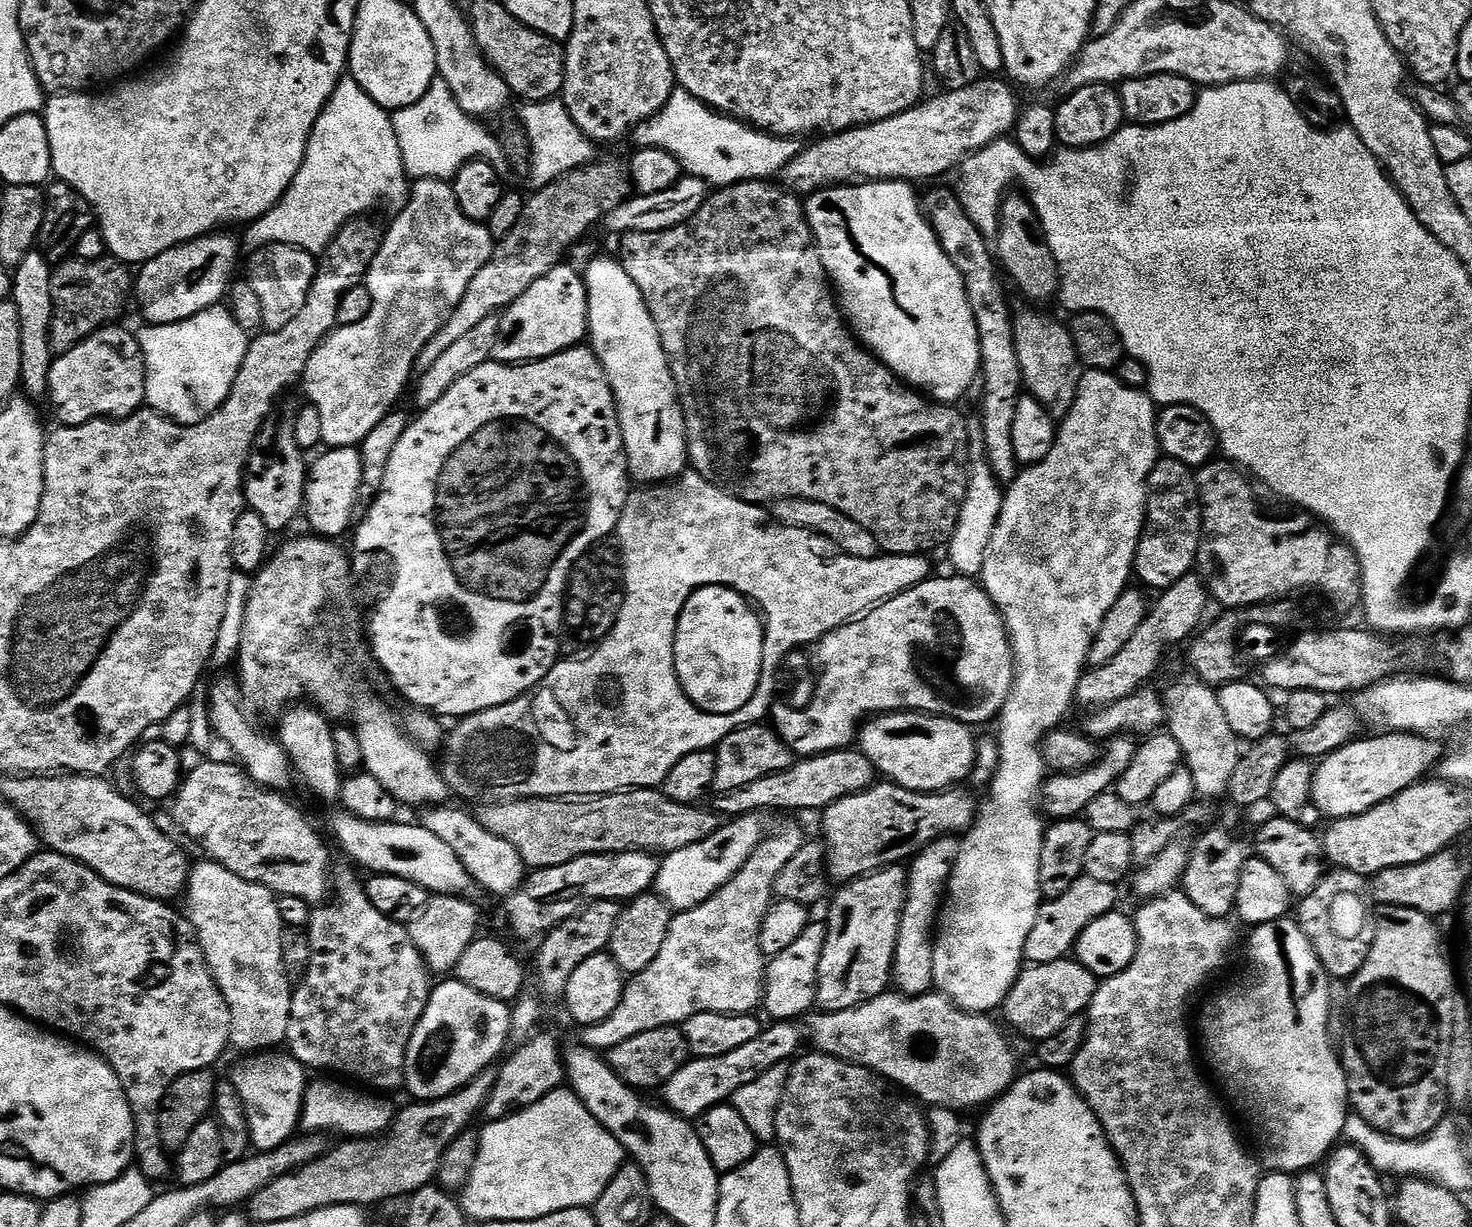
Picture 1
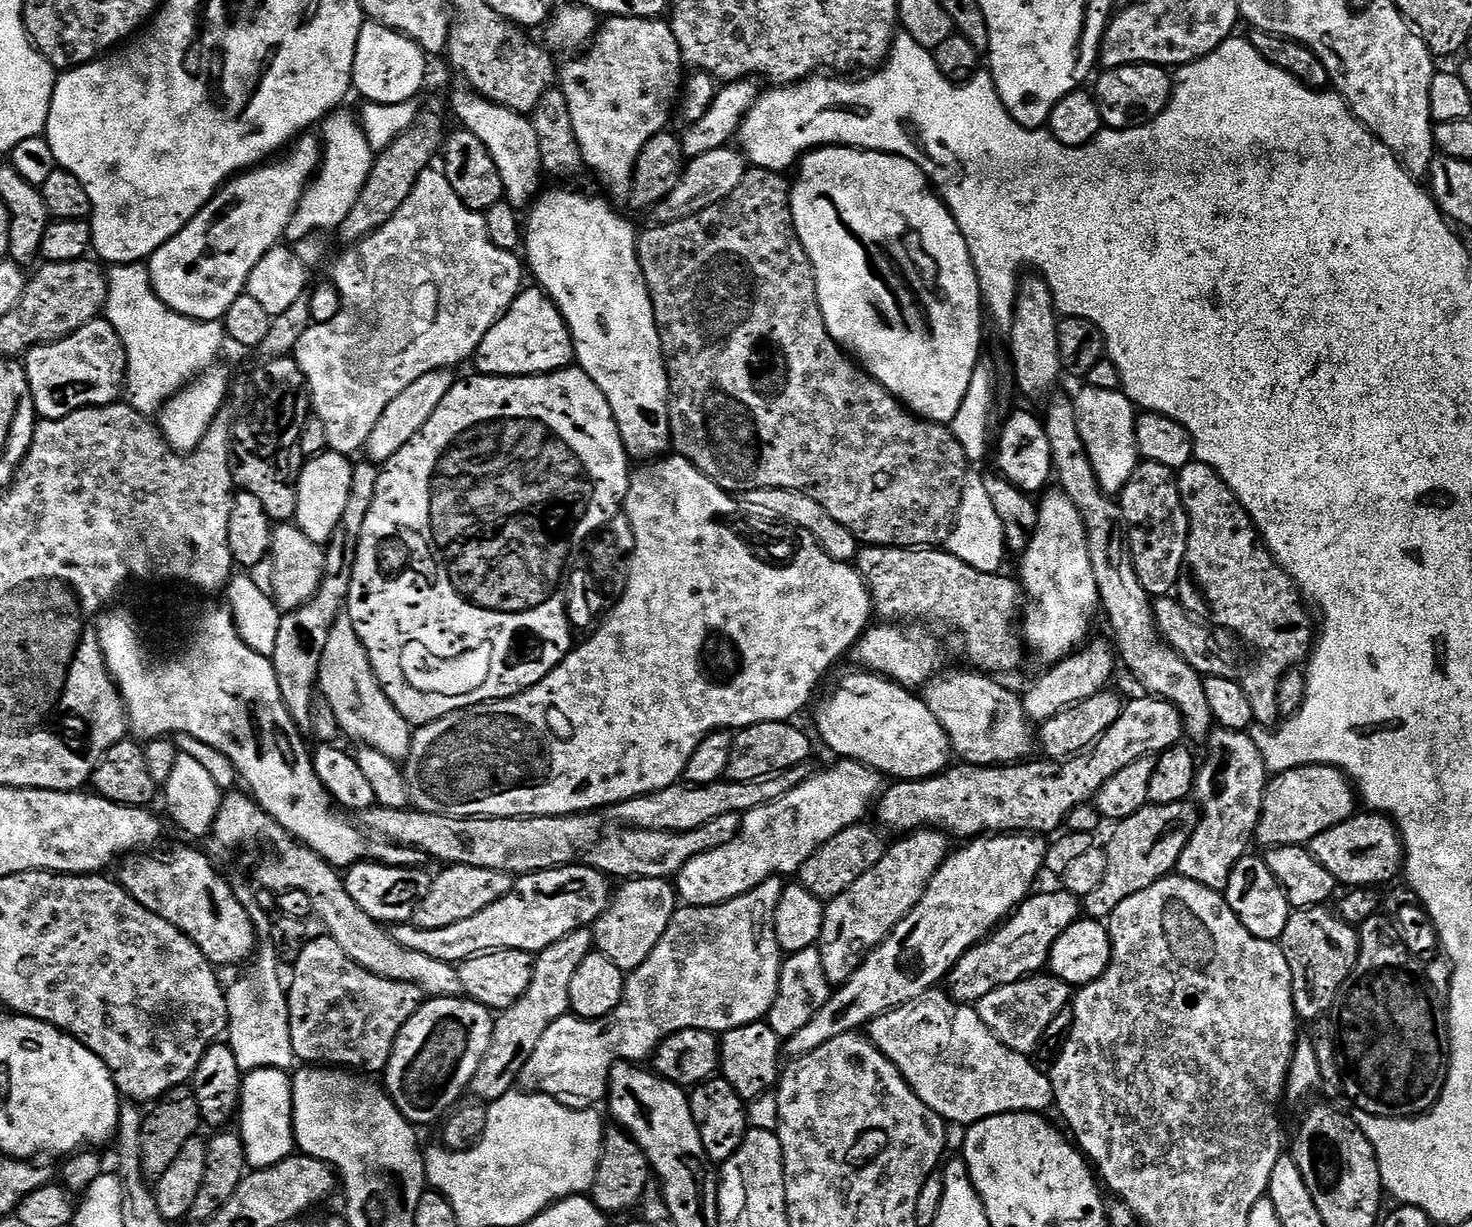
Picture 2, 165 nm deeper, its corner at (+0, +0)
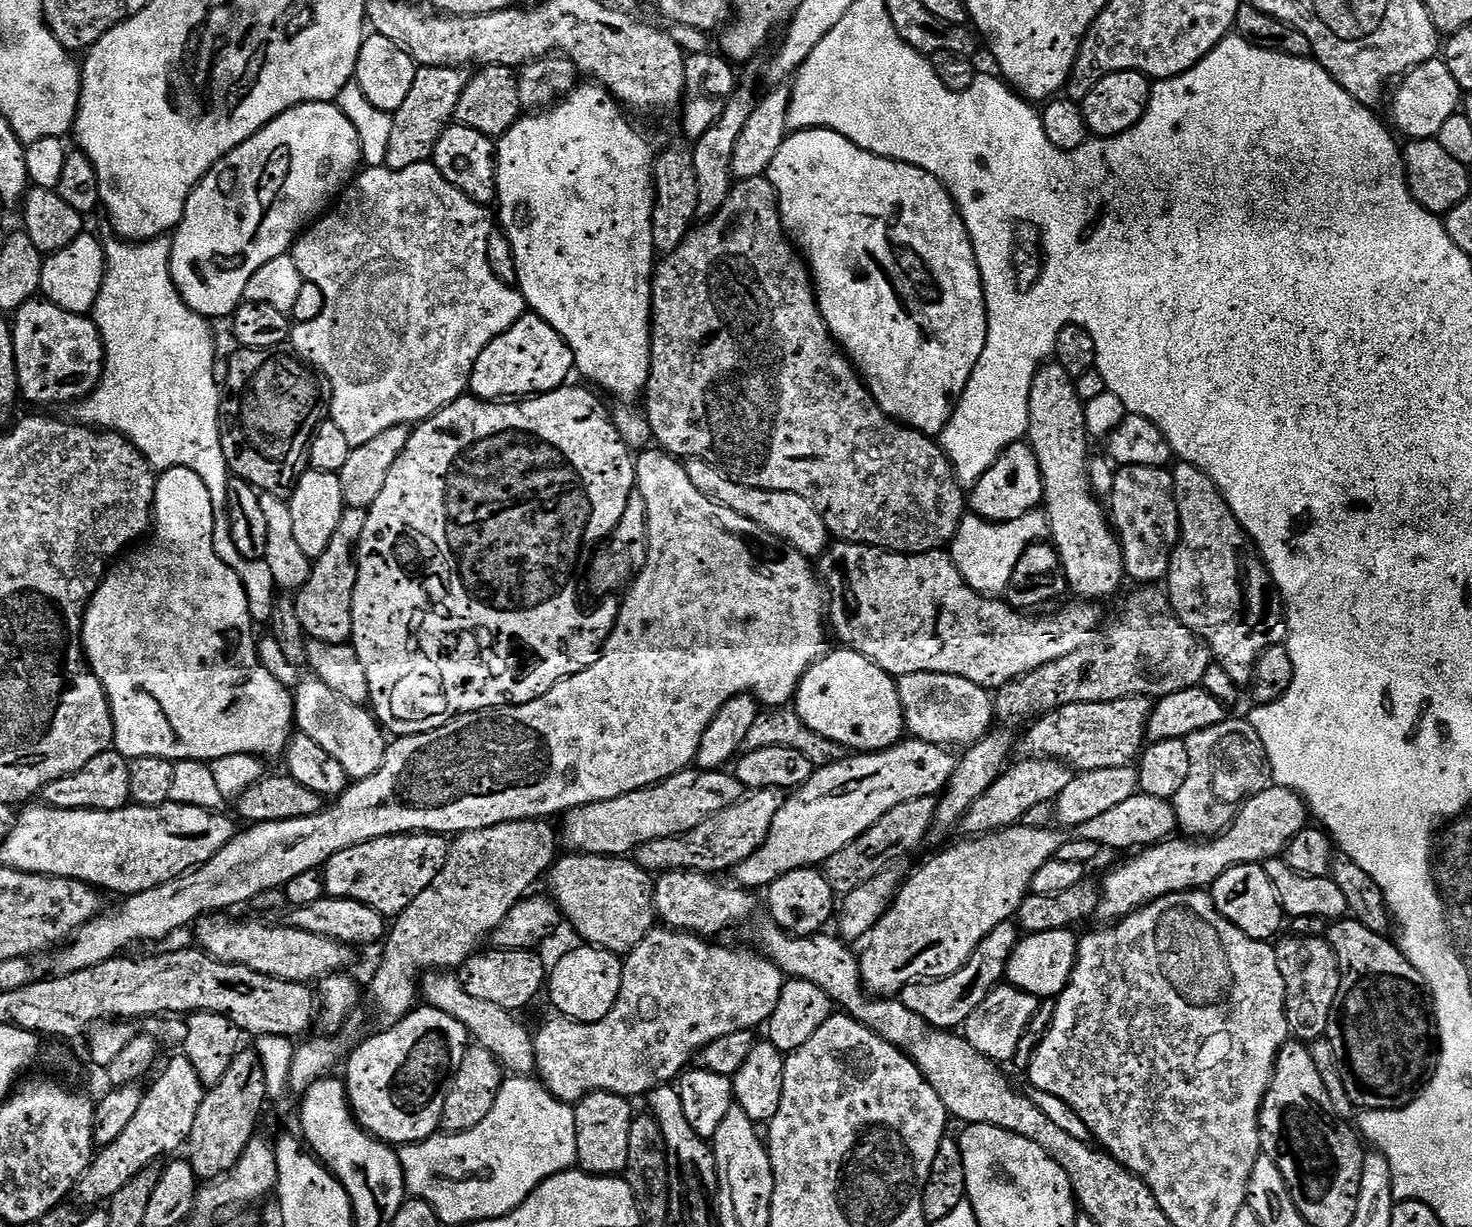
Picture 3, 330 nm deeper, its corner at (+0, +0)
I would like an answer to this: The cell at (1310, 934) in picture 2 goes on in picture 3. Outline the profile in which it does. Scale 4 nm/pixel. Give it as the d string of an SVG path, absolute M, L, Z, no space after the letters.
M1295 934L1289 937L1289 940L1281 939L1275 945L1278 970L1282 970L1288 991L1288 1027L1291 1035L1300 1042L1325 1039L1329 1035L1328 1023L1332 1020L1332 1011L1335 1008L1337 1011L1342 996L1340 963L1336 951L1322 937Z

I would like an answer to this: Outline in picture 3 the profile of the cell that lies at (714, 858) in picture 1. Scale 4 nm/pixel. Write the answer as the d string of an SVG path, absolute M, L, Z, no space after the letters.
M908 738L890 748L885 748L882 752L852 754L830 766L815 769L812 777L785 799L784 805L774 816L766 843L750 858L746 858L746 862L742 862L735 868L735 883L745 890L757 890L756 888L764 890L775 880L782 878L784 874L790 874L790 870L823 865L825 860L838 854L842 846L854 842L854 838L870 830L870 826L874 826L878 818L890 814L894 806L905 804L914 798L943 793L956 769L957 761L957 757L951 756L948 752L951 751L947 747L931 744L925 740Z

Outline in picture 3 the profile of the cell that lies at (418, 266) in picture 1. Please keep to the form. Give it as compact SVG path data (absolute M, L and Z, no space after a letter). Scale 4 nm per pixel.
M431 162L406 166L406 170L397 172L387 166L365 167L339 193L334 207L325 211L315 223L297 236L296 243L290 249L291 258L304 275L305 281L322 290L324 309L320 311L318 318L305 324L296 324L291 329L290 344L301 360L318 370L326 384L328 379L328 384L332 387L330 418L342 429L342 434L346 434L346 442L350 442L353 448L370 442L370 438L378 438L382 430L388 430L398 424L415 426L421 420L429 420L435 412L441 412L446 405L460 399L469 391L468 380L472 377L472 367L478 354L482 354L482 350L486 350L486 346L490 346L494 338L510 330L514 322L525 316L524 295L520 293L519 287L502 282L494 274L494 270L490 270L486 246L494 224L493 221L492 224L488 221L488 211L487 207L474 203L469 196L446 182L446 178L442 178L442 174Z

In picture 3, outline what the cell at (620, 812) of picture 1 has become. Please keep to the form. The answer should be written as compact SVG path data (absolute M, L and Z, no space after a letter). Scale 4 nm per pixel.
M761 788L753 791L734 806L706 818L702 826L694 826L694 830L686 834L674 838L658 838L654 842L638 846L634 853L635 862L637 866L653 874L665 872L720 874L716 872L724 872L727 868L728 871L735 870L766 843L774 816L778 814L784 802L785 797L777 789Z

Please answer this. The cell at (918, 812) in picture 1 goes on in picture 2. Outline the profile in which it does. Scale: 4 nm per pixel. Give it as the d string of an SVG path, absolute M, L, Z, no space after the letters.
M1140 694L1137 700L1128 700L1124 705L1122 714L1118 718L1118 722L1114 722L1114 726L1110 726L1110 730L1100 740L1097 740L1087 752L1077 754L1071 758L1065 759L1063 762L1053 762L1047 758L1040 758L1037 764L1033 762L1017 762L1015 764L1005 764L1003 766L977 766L975 764L966 764L963 762L957 763L955 766L949 767L947 770L940 773L939 776L929 776L927 780L901 780L893 783L893 788L883 793L879 797L878 803L874 808L874 816L881 820L879 823L883 825L889 833L900 832L896 834L911 834L919 832L922 828L935 828L945 834L956 836L968 836L967 838L979 838L985 834L1049 834L1055 833L1056 827L1063 825L1067 821L1068 815L1075 810L1076 807L1084 805L1091 805L1095 801L1096 795L1102 790L1102 786L1106 786L1106 782L1110 782L1110 778L1114 778L1114 774L1118 774L1118 770L1126 770L1126 766L1130 766L1130 762L1138 762L1138 758L1143 756L1152 756L1165 752L1166 749L1172 748L1175 744L1181 743L1185 739L1186 733L1184 731L1184 719L1172 703L1168 700L1161 700L1159 696L1151 694Z

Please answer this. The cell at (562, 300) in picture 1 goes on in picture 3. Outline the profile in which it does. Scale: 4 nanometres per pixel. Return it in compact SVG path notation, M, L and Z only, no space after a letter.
M525 314L478 354L468 386L477 400L500 402L505 398L531 398L565 387L569 383L568 375L573 372L570 346L540 316Z

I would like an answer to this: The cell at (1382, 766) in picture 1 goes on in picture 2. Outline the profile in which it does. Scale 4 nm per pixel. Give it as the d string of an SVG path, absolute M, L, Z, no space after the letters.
M1311 764L1301 768L1285 768L1276 775L1269 779L1264 792L1254 837L1255 843L1264 844L1265 849L1291 844L1306 846L1315 836L1322 834L1322 830L1330 830L1330 826L1346 822L1357 811L1358 796L1353 781L1338 768Z

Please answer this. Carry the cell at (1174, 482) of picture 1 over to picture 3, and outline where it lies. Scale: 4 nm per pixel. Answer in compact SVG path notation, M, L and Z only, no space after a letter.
M1130 466L1115 469L1110 495L1110 520L1124 555L1124 574L1137 585L1156 584L1168 575L1168 558L1180 538L1180 519L1172 489L1172 474L1167 467Z

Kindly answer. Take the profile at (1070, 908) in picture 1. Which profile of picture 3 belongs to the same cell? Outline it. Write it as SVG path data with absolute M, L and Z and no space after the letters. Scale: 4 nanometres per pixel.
M1015 923L1000 924L976 947L976 952L967 964L963 964L953 976L948 976L945 980L908 984L898 993L898 998L906 1006L906 1010L914 1010L918 1018L935 1028L959 1029L970 1018L970 1014L974 1014L974 1010L982 1006L993 988L1005 979L1009 960L1021 939L1021 933Z

